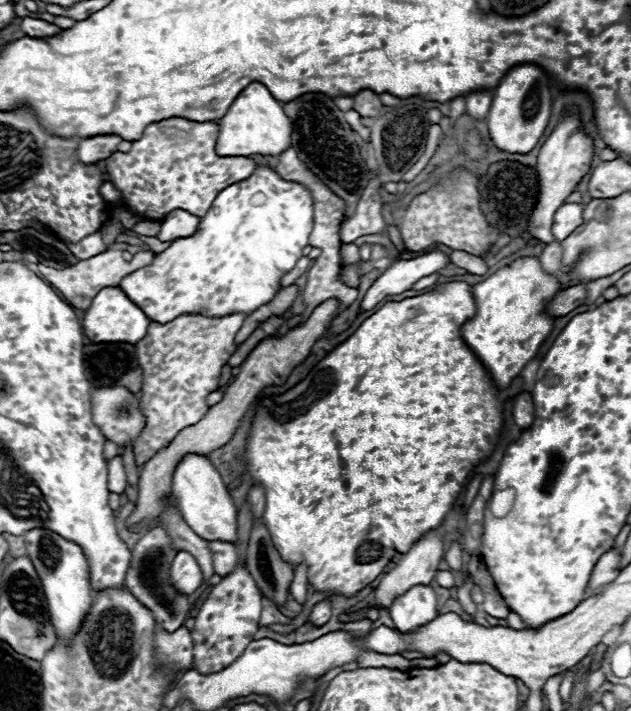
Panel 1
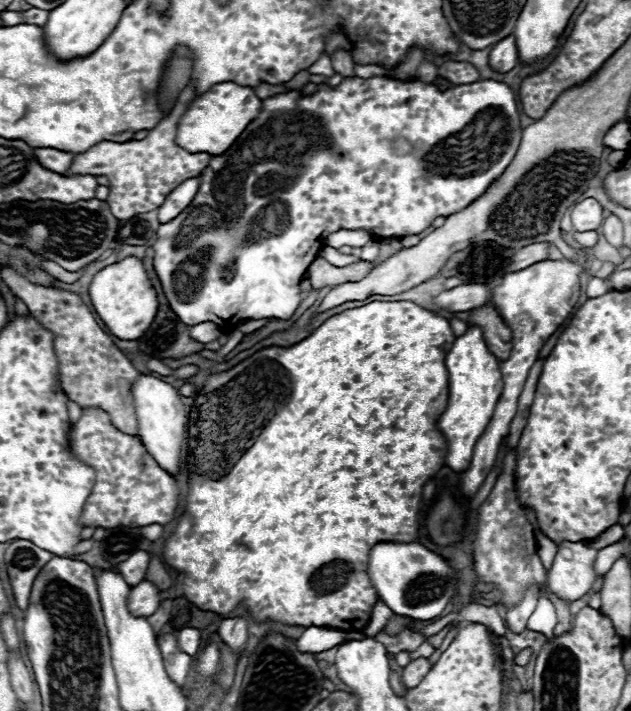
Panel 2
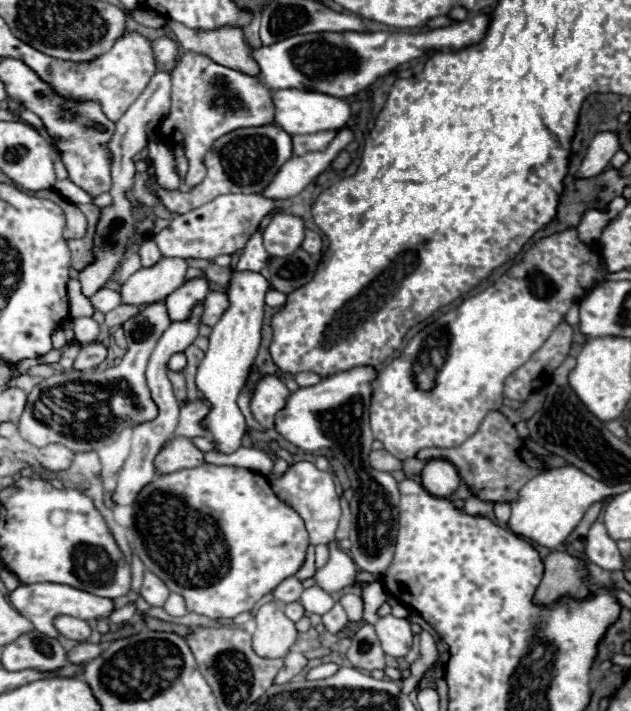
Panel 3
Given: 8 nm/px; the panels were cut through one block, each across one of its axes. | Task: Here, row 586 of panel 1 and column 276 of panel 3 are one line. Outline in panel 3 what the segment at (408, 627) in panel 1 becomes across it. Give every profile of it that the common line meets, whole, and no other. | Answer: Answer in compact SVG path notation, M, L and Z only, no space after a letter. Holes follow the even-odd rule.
M352 368L350 372L338 372L338 376L328 376L324 378L320 384L310 386L310 388L298 388L296 392L292 392L284 404L282 410L278 410L276 418L274 418L274 430L286 438L288 442L296 444L298 448L306 450L306 452L314 452L320 448L330 448L336 458L344 464L352 490L354 490L354 498L350 500L350 510L352 510L352 532L350 532L350 556L354 560L354 564L364 570L370 572L372 576L376 576L378 580L386 574L388 566L392 564L394 558L394 544L396 544L396 534L398 534L398 484L396 480L388 474L388 472L378 472L372 470L370 462L368 462L368 454L372 450L372 430L368 424L368 406L370 406L370 380L374 380L376 370L374 368Z

